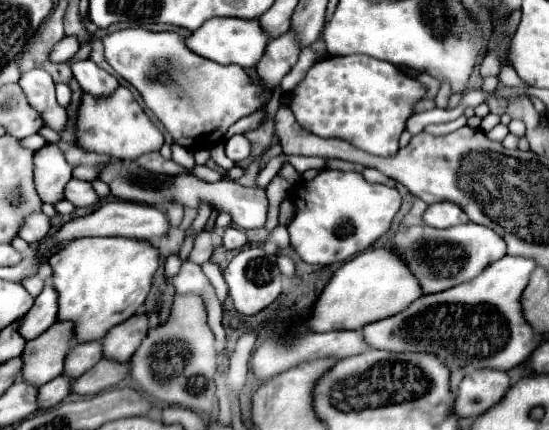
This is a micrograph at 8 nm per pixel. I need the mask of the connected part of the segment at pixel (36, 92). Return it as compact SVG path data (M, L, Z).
M32 69L20 77L20 87L24 89L30 105L46 119L46 125L54 131L64 131L68 123L66 109L56 103L54 95L54 81L44 69Z

